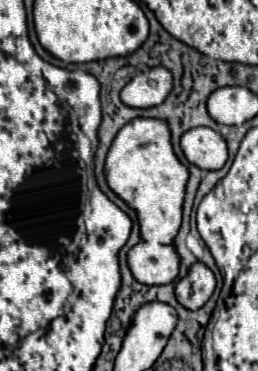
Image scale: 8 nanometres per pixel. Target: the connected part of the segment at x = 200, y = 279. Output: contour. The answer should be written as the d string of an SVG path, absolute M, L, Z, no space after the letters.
M196 262L188 276L184 276L176 284L176 300L186 308L186 310L198 310L202 308L208 298L212 296L216 286L212 270L208 270L202 262Z

